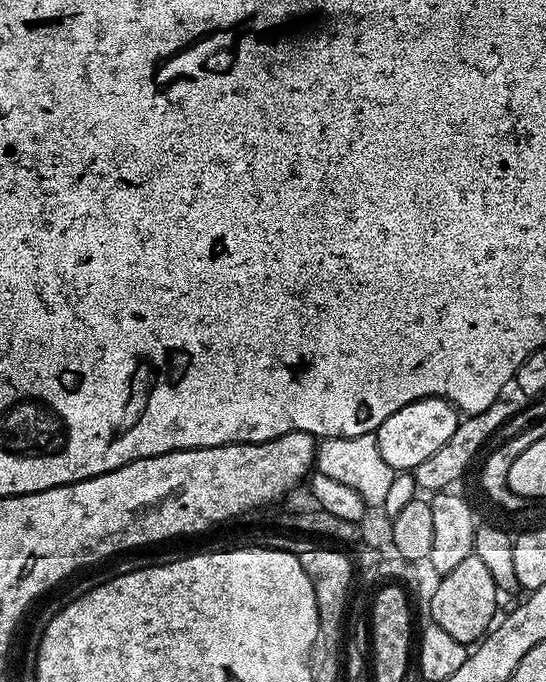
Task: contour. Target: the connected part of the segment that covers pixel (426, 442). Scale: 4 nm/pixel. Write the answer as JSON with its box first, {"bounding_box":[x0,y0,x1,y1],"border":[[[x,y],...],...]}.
{"bounding_box":[376,396,460,470],"border":[[[441,396],[415,400],[402,406],[402,410],[390,414],[390,418],[386,418],[386,422],[376,428],[378,451],[392,468],[415,470],[422,466],[422,462],[426,462],[426,458],[430,458],[430,454],[434,454],[444,445],[450,434],[454,434],[454,430],[460,425],[460,421],[457,409]]]}

